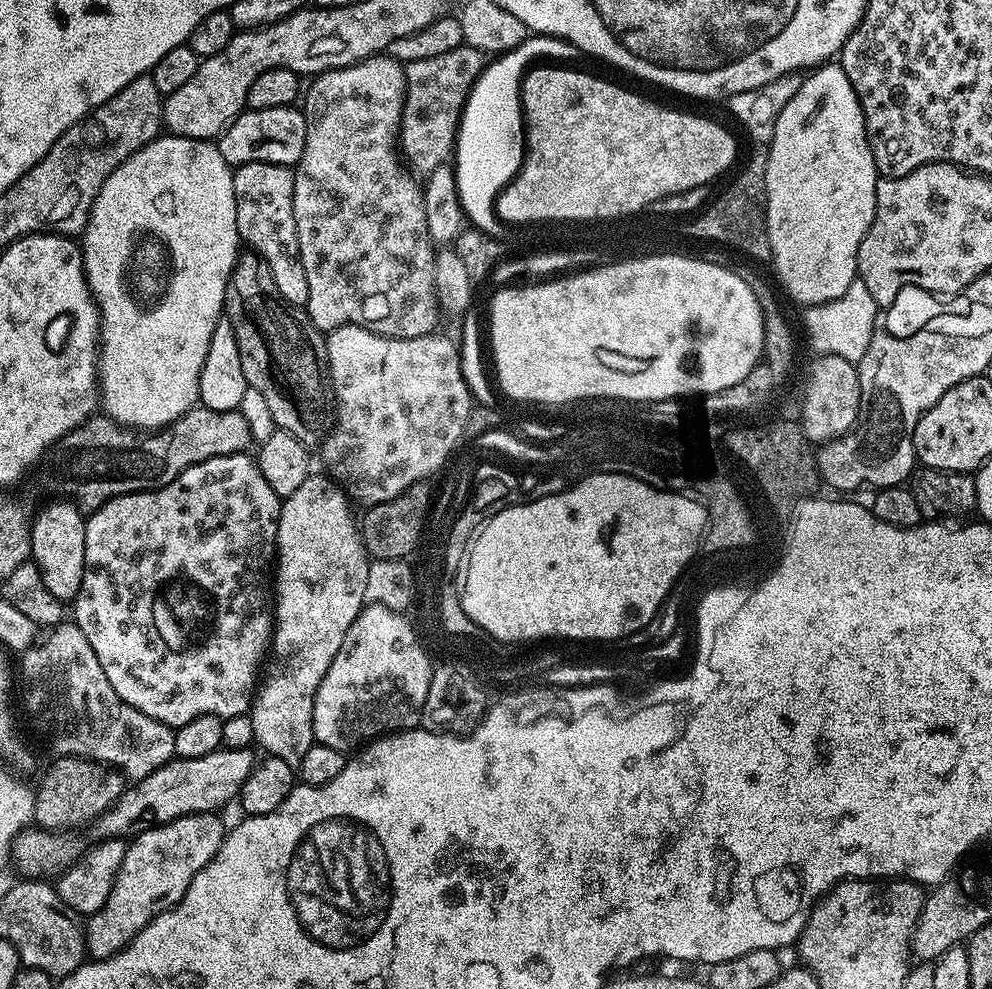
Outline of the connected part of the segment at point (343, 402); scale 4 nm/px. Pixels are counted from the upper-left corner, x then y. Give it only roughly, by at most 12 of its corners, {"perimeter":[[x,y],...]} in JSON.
{"perimeter":[[357,324],[326,336],[318,451],[353,501],[402,494],[457,444],[461,349]]}

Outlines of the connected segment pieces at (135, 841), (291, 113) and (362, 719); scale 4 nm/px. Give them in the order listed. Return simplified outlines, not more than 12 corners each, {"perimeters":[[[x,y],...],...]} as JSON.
{"perimeters":[[[199,812],[131,837],[83,925],[92,960],[173,908],[222,846]],[[299,107],[241,111],[220,133],[229,166],[295,166],[306,146]],[[365,604],[322,686],[312,739],[348,754],[420,723],[428,664]]]}

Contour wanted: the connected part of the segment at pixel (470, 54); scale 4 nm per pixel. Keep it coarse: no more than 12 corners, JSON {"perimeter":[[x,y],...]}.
{"perimeter":[[479,48],[404,65],[398,144],[417,173],[453,155]]}

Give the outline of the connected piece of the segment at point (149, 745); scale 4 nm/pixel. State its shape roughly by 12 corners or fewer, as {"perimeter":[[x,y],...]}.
{"perimeter":[[74,622],[18,660],[24,708],[57,757],[129,781],[175,731],[110,686]]}

